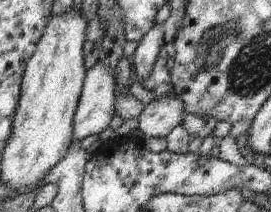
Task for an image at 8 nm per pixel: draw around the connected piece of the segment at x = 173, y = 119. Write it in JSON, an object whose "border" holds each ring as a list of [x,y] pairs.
{"border":[[[176,94],[156,97],[144,106],[137,117],[139,123],[136,128],[148,138],[165,138],[174,127],[182,123],[184,111],[183,101]]]}

